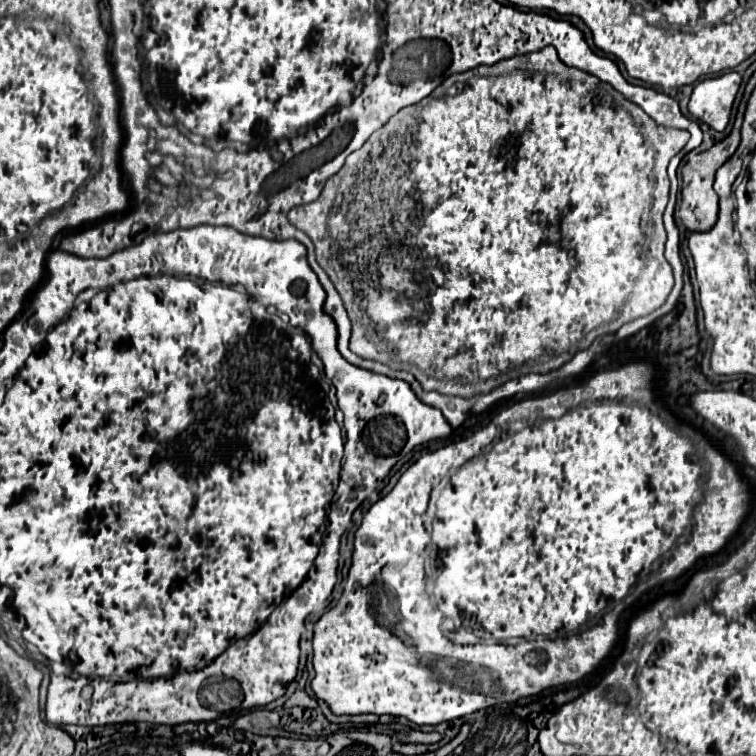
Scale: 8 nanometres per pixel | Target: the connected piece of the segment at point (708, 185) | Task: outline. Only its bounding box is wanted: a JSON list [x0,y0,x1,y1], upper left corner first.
[680,126,740,232]

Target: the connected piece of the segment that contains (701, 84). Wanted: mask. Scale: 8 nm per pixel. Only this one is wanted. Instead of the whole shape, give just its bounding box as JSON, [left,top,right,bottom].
[688,72,742,132]

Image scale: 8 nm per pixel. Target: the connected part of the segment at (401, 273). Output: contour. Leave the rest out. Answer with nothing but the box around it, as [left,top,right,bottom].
[288,46,690,398]

